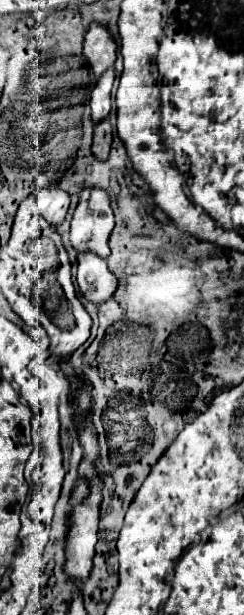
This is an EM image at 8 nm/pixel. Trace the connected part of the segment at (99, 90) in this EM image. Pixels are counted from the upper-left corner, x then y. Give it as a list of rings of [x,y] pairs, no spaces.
[[[107,70],[97,78],[97,84],[91,92],[91,120],[93,124],[103,122],[111,112],[111,88],[115,80],[115,70]]]

